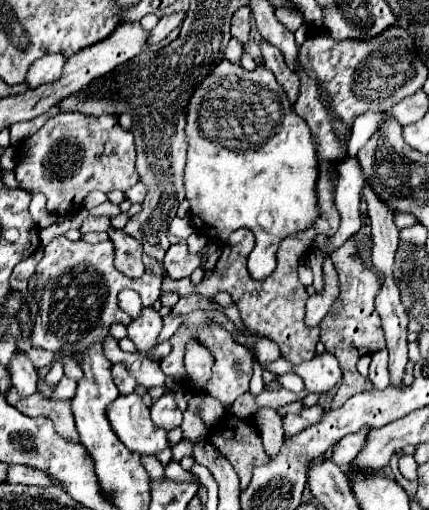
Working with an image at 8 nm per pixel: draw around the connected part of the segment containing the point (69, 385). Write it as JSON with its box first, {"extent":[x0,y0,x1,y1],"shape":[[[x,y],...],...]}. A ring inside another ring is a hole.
{"extent":[52,376,78,400],"shape":[[[64,376],[64,378],[60,380],[60,384],[54,388],[52,398],[54,398],[54,400],[62,400],[62,398],[64,398],[64,400],[66,400],[66,398],[70,400],[70,398],[74,396],[74,392],[76,392],[76,384],[78,384],[76,380],[72,380],[72,378],[66,378],[66,376]]]}

